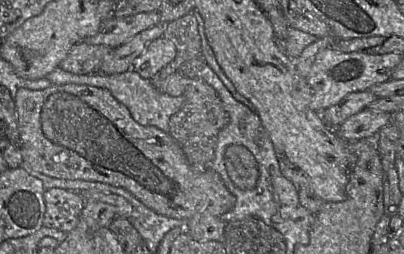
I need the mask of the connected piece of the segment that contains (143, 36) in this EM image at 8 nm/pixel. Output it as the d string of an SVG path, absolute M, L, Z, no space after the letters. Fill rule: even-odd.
M158 24L146 29L124 44L113 48L103 60L99 71L102 74L118 74L130 70L136 58L145 50L147 45L164 35L165 24Z

